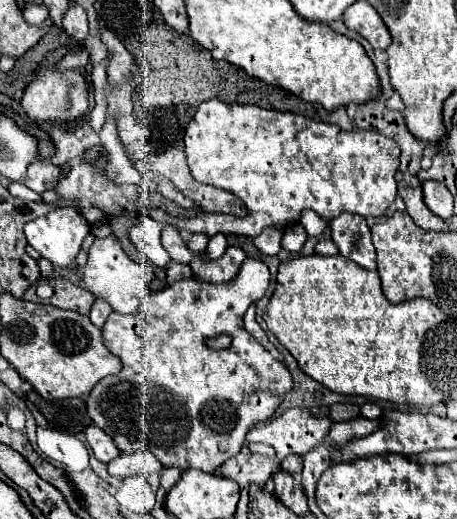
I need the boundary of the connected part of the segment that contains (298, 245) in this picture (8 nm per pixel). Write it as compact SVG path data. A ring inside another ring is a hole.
M292 225L282 237L282 247L288 251L300 251L307 238L308 234L302 225Z

